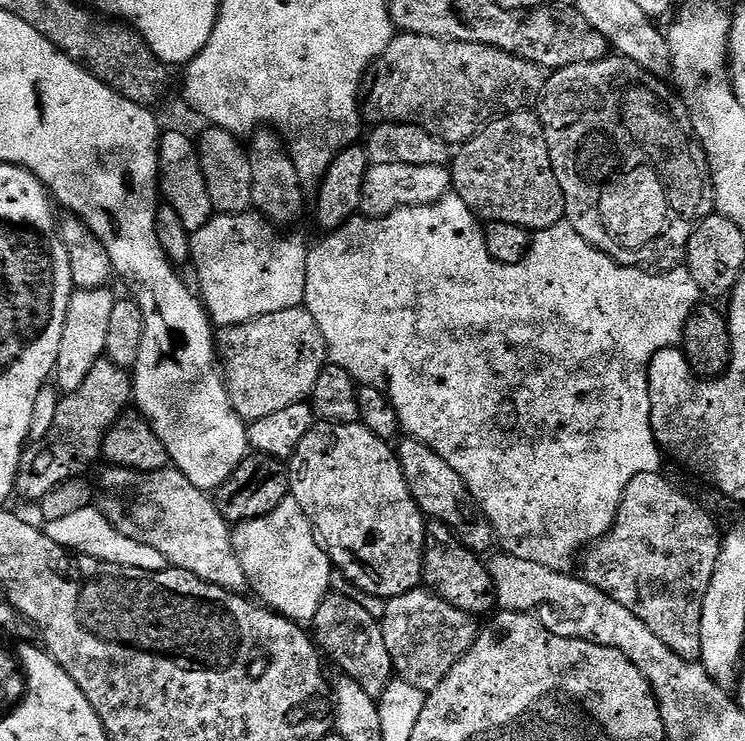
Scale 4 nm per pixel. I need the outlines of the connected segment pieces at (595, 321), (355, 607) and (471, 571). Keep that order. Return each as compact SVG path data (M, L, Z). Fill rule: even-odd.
M455 194L443 196L442 199L433 204L414 206L413 208L399 208L397 212L392 212L388 216L368 218L363 222L365 223L364 232L345 231L335 238L324 238L320 248L313 247L310 252L310 263L306 270L306 294L304 295L303 307L307 308L310 314L314 314L314 322L318 322L318 330L322 330L322 334L326 338L329 361L342 366L342 370L346 370L355 378L357 385L377 388L385 392L398 414L401 429L411 439L420 440L426 446L433 448L442 459L450 462L450 466L454 466L454 470L460 475L465 486L468 487L468 495L472 497L472 501L480 509L481 516L485 516L490 522L495 543L497 545L501 544L504 547L501 549L507 555L514 558L526 558L526 562L538 562L538 566L546 566L555 572L567 573L571 569L569 567L576 555L577 559L585 549L595 544L597 540L600 540L612 530L613 524L616 523L618 506L622 502L622 494L626 494L626 486L630 486L630 482L634 482L634 478L638 478L638 474L661 471L660 459L662 459L662 453L656 444L654 430L652 429L648 367L654 358L654 354L658 354L667 348L675 348L683 341L684 327L688 325L690 314L702 300L701 292L694 278L687 267L684 266L676 267L672 271L661 271L661 276L651 276L650 273L643 272L640 266L618 264L611 256L607 256L604 252L599 252L594 246L590 246L590 242L586 242L586 238L582 238L582 234L578 234L578 230L574 230L574 226L570 226L567 222L561 222L550 226L548 229L537 231L532 236L532 244L528 248L526 258L522 262L517 264L499 264L494 262L494 258L490 258L490 254L486 250L485 225L477 220L465 202L462 202L462 199Z
M336 591L324 599L322 606L318 606L318 614L314 614L310 622L311 635L321 653L329 661L332 659L343 675L358 682L358 686L374 698L381 697L394 679L390 650L386 650L386 638L380 625L381 621L372 617L370 609L363 608L354 597L343 596Z
M431 521L424 529L423 583L450 606L474 618L487 617L496 608L496 594L488 565L477 553L470 551L442 522ZM481 560L481 561L480 561ZM489 611L489 612L488 612ZM488 612L488 613L487 613Z

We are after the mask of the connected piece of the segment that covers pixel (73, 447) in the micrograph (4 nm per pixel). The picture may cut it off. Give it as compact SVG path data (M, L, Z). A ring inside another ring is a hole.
M102 358L86 374L86 382L78 390L60 396L58 414L54 414L54 426L50 430L41 452L26 454L20 460L20 469L16 475L17 497L39 502L46 498L60 484L85 475L84 471L102 456L104 435L117 420L125 415L127 404L134 400L132 378L125 369L114 361Z

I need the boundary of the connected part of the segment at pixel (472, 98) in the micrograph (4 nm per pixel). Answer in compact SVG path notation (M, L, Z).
M405 32L393 35L390 46L386 46L386 50L374 61L370 69L370 79L362 88L362 116L372 126L416 124L431 136L443 140L445 144L459 146L472 139L485 124L495 120L497 116L522 112L539 105L540 98L544 95L545 83L545 69L494 46L439 40L433 36Z

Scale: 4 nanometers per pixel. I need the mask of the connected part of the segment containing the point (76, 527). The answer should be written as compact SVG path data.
M96 506L77 510L66 518L47 521L46 531L51 540L58 542L58 546L67 548L70 552L78 552L82 556L104 560L108 564L117 564L123 568L137 568L147 572L160 572L169 567L168 560L162 554L158 554L154 546L146 546L130 538L125 532L119 532Z

